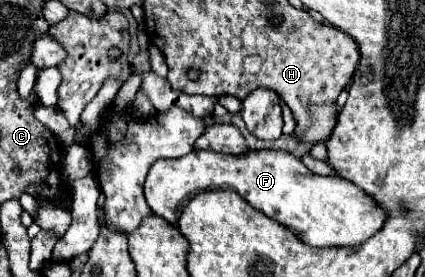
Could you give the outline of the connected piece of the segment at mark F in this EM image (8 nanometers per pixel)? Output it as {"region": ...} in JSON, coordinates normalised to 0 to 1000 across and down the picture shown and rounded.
{"region":[[[449,545],[421,574],[374,574],[346,625],[341,718],[355,762],[412,812],[431,740],[487,682],[544,682],[562,697],[595,755],[685,827],[732,892],[835,892],[849,884],[878,827],[896,827],[911,769],[835,661],[807,639],[755,639],[732,625],[708,574],[675,545],[586,545],[567,567]]]}

